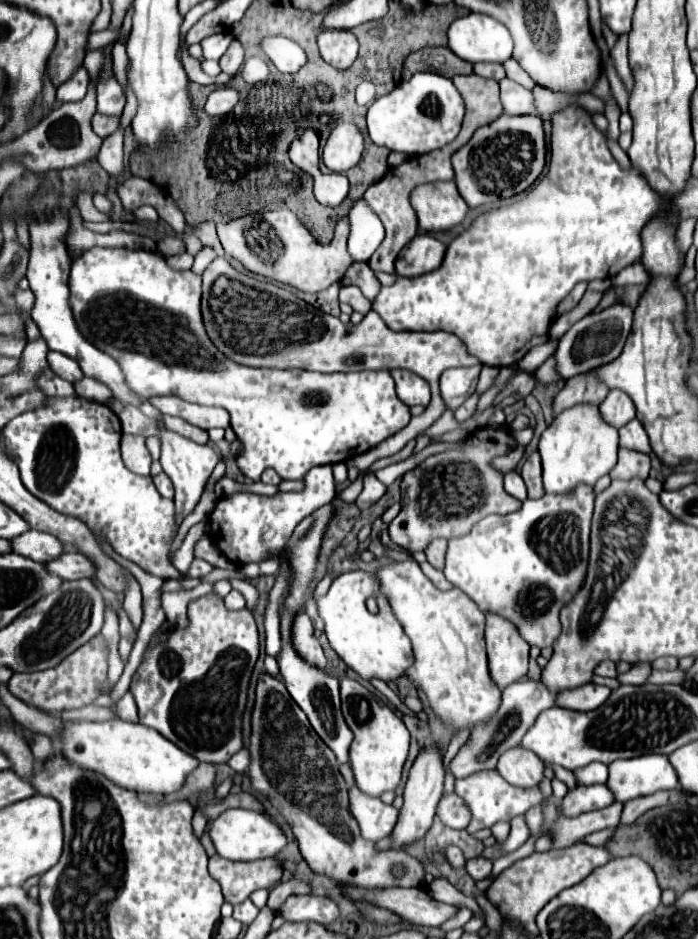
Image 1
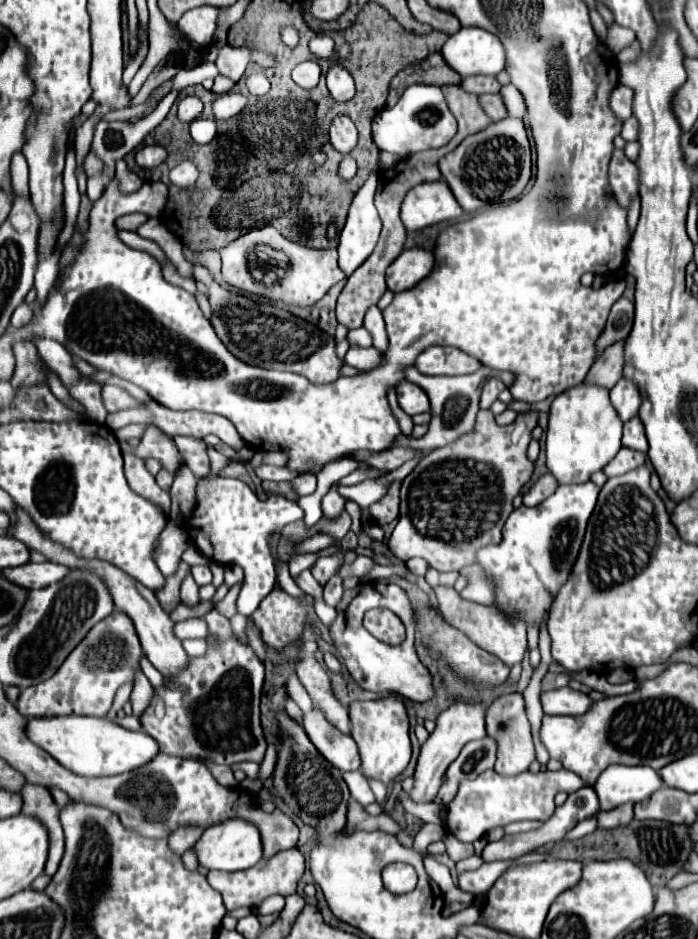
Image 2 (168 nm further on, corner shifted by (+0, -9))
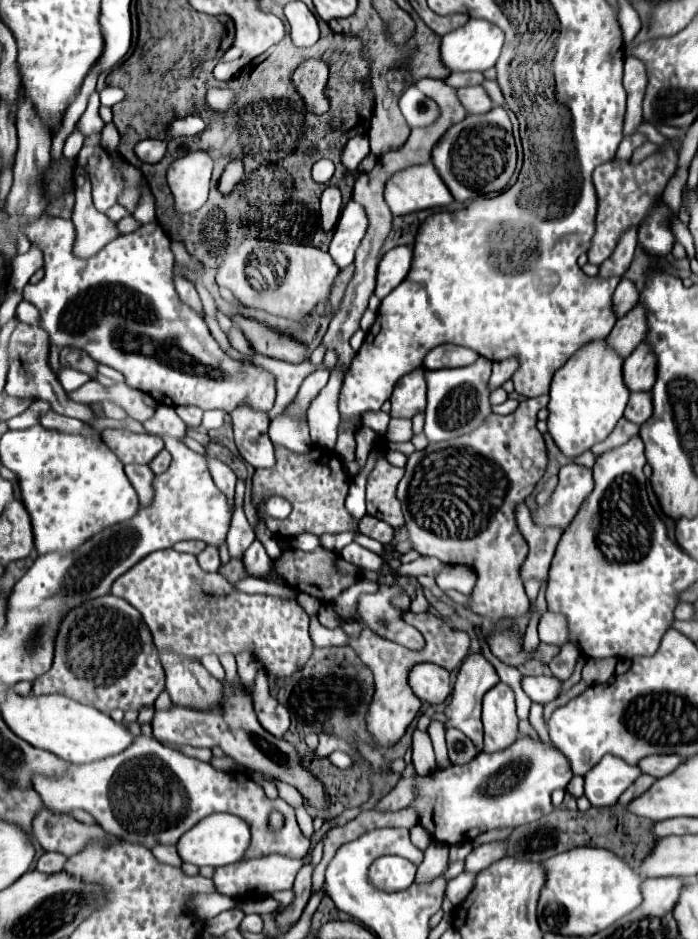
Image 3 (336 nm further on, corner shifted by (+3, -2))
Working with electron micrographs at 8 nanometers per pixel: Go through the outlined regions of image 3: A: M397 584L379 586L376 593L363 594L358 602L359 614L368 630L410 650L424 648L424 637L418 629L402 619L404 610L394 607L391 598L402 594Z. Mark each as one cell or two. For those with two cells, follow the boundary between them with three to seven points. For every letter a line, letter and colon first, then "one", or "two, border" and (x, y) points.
A: one

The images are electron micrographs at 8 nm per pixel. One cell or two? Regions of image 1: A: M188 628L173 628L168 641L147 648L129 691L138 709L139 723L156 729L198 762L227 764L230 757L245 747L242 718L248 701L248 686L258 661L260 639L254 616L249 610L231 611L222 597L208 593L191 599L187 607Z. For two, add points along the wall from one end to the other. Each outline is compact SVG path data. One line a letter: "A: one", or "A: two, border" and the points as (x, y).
A: one

